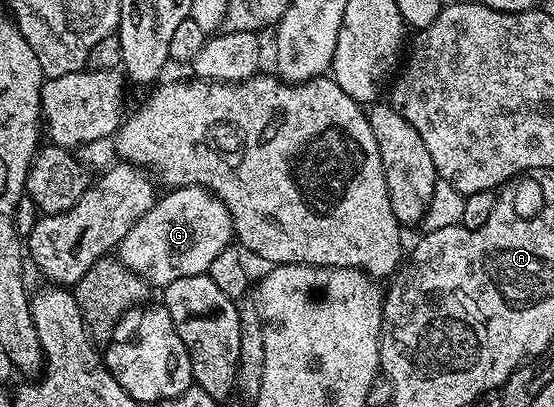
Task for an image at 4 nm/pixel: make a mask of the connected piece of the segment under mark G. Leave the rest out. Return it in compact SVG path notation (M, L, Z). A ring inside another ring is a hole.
M176 187L165 192L167 195L155 198L152 209L128 229L124 241L120 241L116 248L116 258L132 273L136 273L145 283L161 289L172 281L180 281L180 277L196 277L207 274L212 260L231 246L235 238L232 217L228 209L210 191L202 187Z

